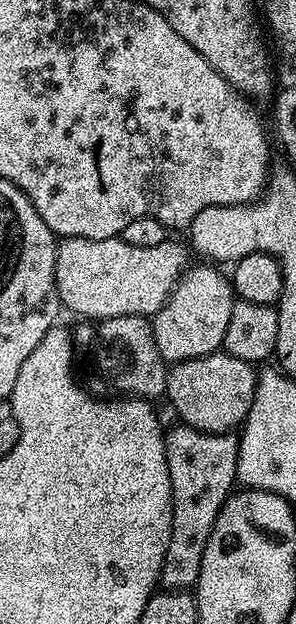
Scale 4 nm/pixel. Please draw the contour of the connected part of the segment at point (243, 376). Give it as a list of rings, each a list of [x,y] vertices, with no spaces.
[[[223,350],[193,360],[178,360],[168,370],[166,400],[172,403],[173,410],[180,415],[179,419],[189,428],[196,428],[199,432],[231,433],[239,429],[248,416],[256,390],[257,375],[257,369],[253,365],[246,363],[242,358],[234,358]]]

